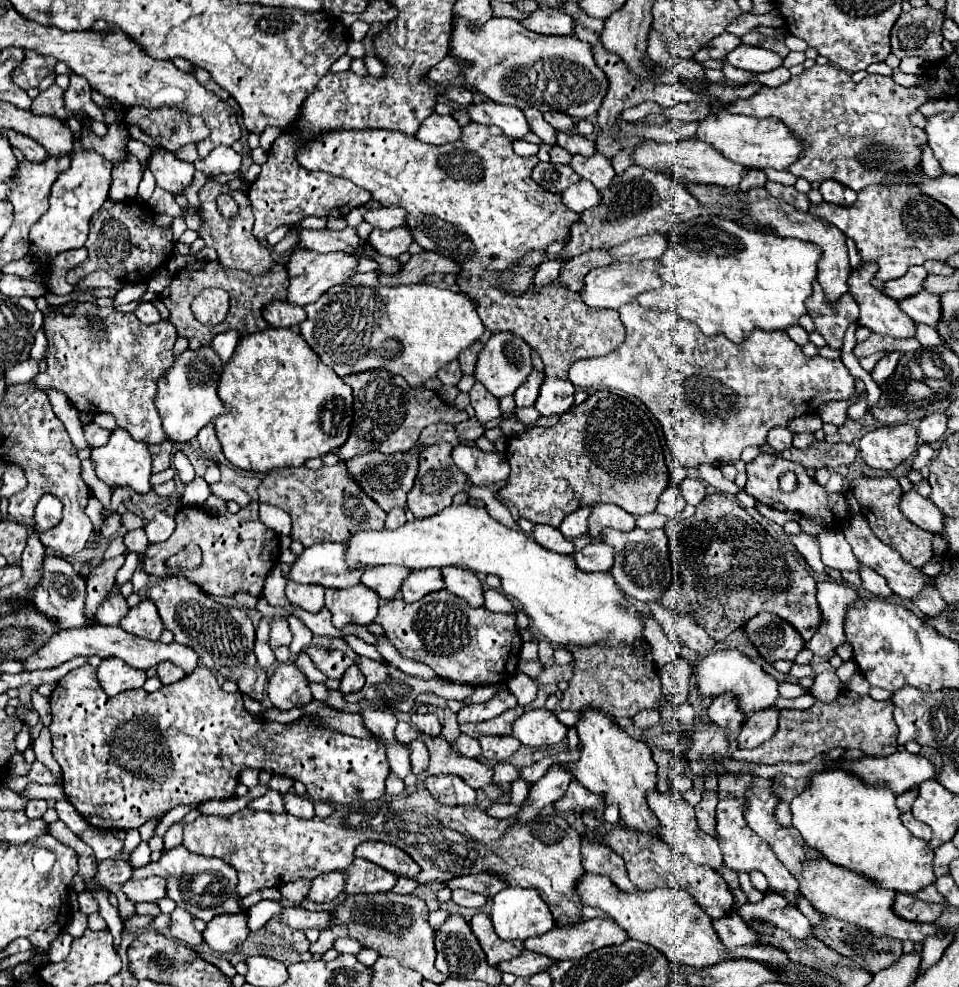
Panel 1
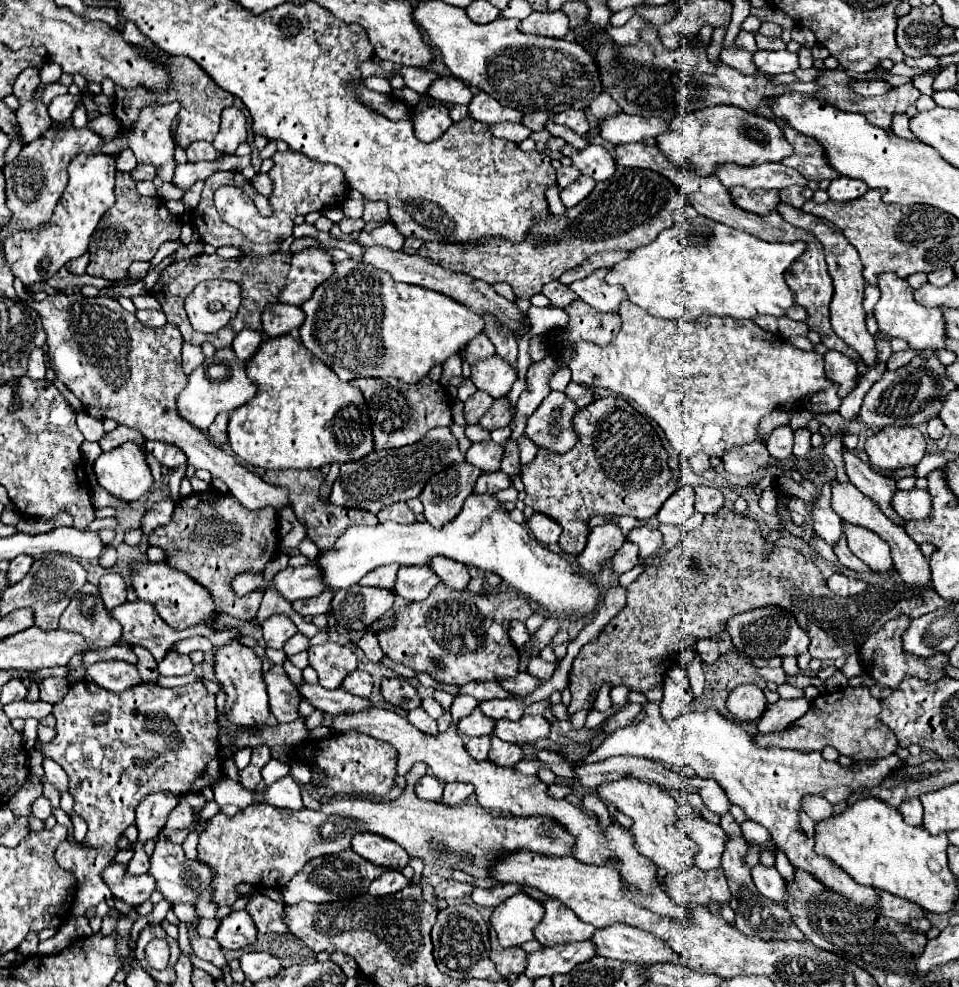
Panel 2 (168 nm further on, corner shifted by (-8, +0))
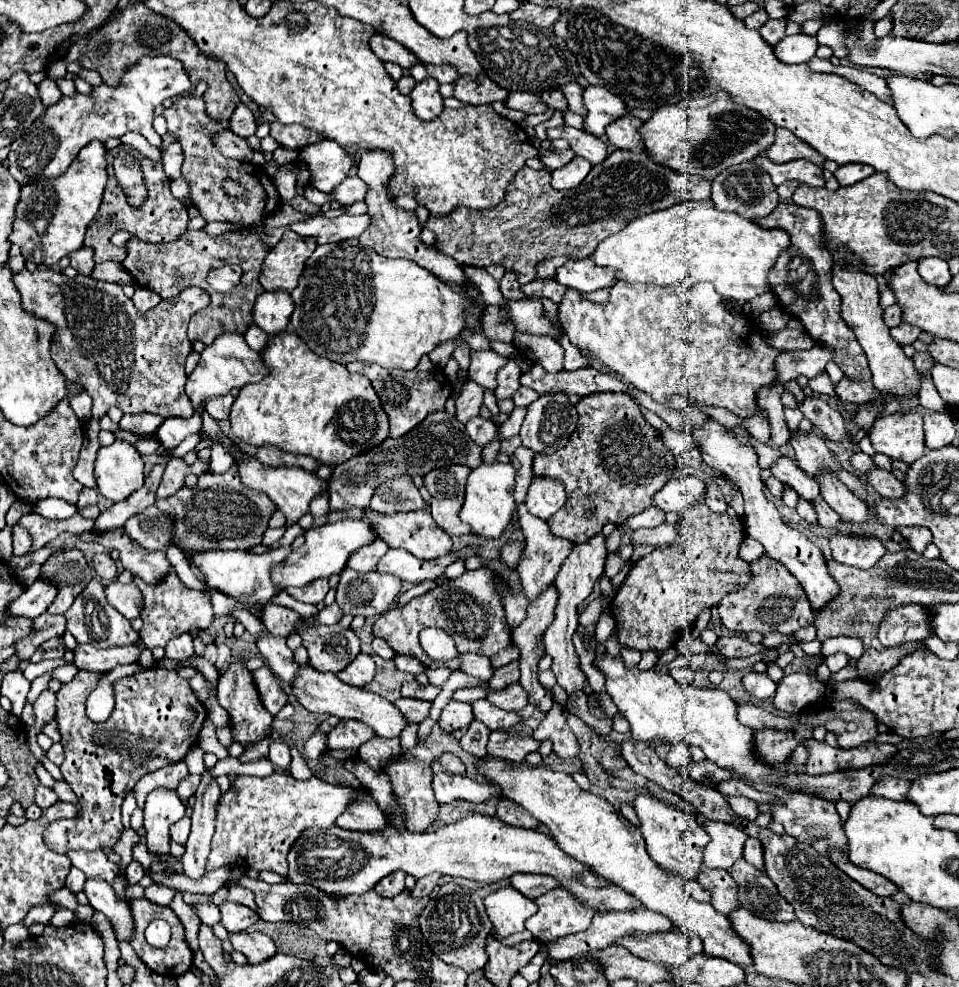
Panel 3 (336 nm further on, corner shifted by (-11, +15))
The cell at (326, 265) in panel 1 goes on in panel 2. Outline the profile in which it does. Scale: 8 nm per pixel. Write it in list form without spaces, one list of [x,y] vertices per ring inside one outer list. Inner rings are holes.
[[[309,248],[291,256],[291,270],[279,294],[279,302],[301,306],[313,290],[333,274],[333,258],[319,248]]]

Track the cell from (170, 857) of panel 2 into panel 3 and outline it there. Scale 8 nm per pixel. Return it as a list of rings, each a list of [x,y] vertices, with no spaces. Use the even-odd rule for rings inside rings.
[[[156,789],[148,795],[144,807],[144,827],[148,853],[170,863],[170,825],[185,816],[186,806],[174,791]]]

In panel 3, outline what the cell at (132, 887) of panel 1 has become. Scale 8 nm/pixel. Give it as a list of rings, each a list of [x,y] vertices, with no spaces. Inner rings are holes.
[[[100,849],[94,853],[74,851],[74,853],[68,853],[68,857],[74,867],[78,867],[80,871],[86,873],[86,877],[100,877],[106,883],[112,883],[116,877],[122,875],[126,881],[126,873],[120,871],[120,863],[108,861],[108,857]]]

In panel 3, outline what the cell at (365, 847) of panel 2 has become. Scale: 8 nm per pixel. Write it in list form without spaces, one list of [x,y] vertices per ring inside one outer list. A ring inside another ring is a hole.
[[[362,797],[362,801],[354,801],[352,809],[346,809],[346,813],[342,813],[336,823],[342,829],[364,833],[376,833],[388,827],[386,815],[380,811],[372,797]]]

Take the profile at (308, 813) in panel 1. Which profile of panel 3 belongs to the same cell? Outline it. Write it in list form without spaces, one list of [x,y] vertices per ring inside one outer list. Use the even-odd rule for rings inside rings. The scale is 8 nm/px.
[[[274,741],[274,743],[270,745],[270,759],[272,759],[272,763],[274,763],[276,767],[280,767],[280,769],[284,769],[284,771],[290,771],[290,761],[292,761],[292,757],[290,757],[290,749],[288,749],[286,743]]]

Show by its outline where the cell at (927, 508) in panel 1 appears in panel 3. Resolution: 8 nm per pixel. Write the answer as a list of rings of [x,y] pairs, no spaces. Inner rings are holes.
[[[872,469],[868,473],[868,481],[870,485],[886,499],[902,499],[904,493],[906,493],[906,485],[902,481],[898,481],[892,471],[886,471],[886,469]]]

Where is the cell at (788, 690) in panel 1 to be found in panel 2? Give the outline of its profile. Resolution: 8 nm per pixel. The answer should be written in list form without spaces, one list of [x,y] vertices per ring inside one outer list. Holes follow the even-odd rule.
[[[781,684],[779,688],[777,688],[777,692],[779,692],[779,696],[781,698],[803,698],[803,688],[795,688],[795,686],[791,686],[791,684]]]

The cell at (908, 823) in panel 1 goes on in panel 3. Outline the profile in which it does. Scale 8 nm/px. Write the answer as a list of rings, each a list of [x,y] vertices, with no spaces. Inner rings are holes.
[[[886,777],[882,781],[878,781],[878,785],[874,785],[872,795],[884,797],[884,799],[892,799],[892,801],[906,801],[906,793],[910,791],[910,781],[906,779],[894,779],[894,777]]]

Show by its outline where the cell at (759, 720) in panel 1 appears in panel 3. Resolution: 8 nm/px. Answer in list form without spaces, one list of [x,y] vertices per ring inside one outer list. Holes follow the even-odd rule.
[[[790,673],[778,681],[774,707],[780,713],[800,713],[824,695],[824,685],[806,673]]]

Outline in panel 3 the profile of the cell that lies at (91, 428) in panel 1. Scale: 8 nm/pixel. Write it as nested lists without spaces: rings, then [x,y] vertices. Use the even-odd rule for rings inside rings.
[[[142,413],[142,415],[124,415],[118,423],[118,427],[122,431],[132,431],[132,433],[140,433],[140,435],[152,435],[156,433],[158,425],[164,419],[152,413]]]

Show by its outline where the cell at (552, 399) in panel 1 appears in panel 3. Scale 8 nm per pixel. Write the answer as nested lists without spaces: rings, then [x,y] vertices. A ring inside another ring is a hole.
[[[566,393],[540,395],[528,405],[520,437],[534,453],[554,453],[568,443],[576,423],[578,413]]]

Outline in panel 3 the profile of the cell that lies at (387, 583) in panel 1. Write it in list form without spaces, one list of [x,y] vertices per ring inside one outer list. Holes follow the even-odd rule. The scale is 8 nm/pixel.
[[[376,541],[374,545],[368,545],[368,549],[358,549],[358,553],[354,553],[354,557],[350,557],[350,569],[360,571],[360,573],[368,573],[374,571],[378,561],[386,555],[390,547],[384,541]]]

